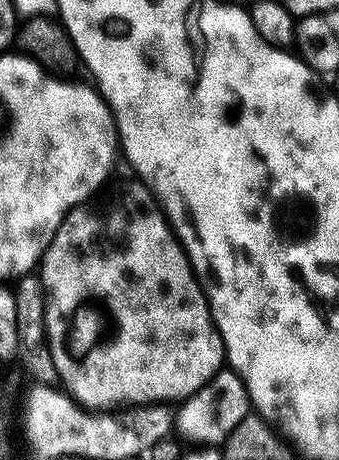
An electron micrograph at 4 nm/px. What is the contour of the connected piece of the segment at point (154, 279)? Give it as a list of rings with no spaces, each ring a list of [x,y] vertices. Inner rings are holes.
[[[133,180],[127,185],[120,186],[118,194],[111,201],[102,201],[99,205],[83,203],[77,209],[71,209],[70,214],[60,223],[56,235],[50,241],[40,262],[42,288],[46,290],[46,323],[52,323],[52,317],[56,317],[56,307],[72,309],[72,311],[88,311],[96,323],[94,339],[90,341],[90,345],[80,347],[78,353],[74,353],[70,349],[50,351],[52,359],[56,363],[58,381],[66,384],[65,392],[87,411],[118,411],[123,407],[171,403],[170,401],[181,403],[187,397],[191,397],[196,390],[201,389],[203,385],[207,385],[223,368],[226,361],[226,348],[222,345],[218,330],[214,328],[214,320],[210,318],[210,305],[206,301],[206,292],[202,290],[198,276],[195,275],[190,261],[186,258],[186,251],[182,248],[181,241],[175,237],[170,222],[167,221],[153,192],[141,180]]]

